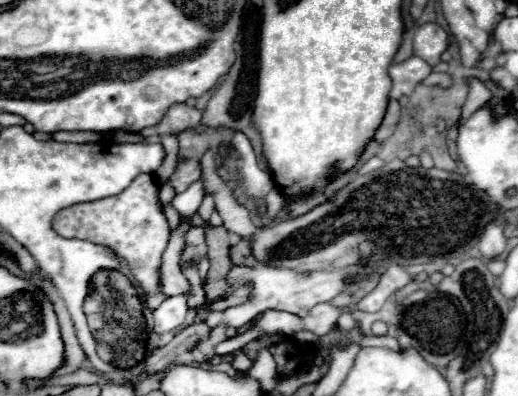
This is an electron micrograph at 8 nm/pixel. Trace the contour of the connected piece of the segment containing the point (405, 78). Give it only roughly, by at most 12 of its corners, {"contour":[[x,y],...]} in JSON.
{"contour":[[418,57],[390,65],[390,99],[410,95],[432,67]]}

